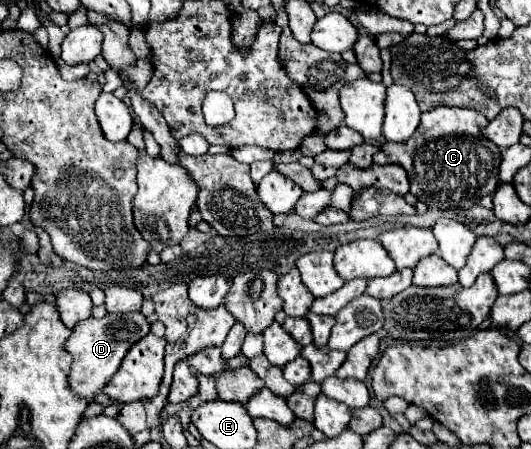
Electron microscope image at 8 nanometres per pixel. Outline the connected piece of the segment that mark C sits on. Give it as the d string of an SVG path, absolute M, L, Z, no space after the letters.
M436 107L430 113L422 113L420 129L412 139L404 143L386 143L382 151L376 153L374 163L388 165L388 163L400 163L410 177L410 193L418 197L424 205L434 205L440 209L470 209L474 203L480 201L484 195L492 195L500 183L500 149L484 139L482 127L488 125L488 119L480 115L480 111L474 109L456 109L456 107Z

